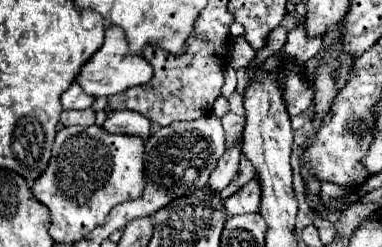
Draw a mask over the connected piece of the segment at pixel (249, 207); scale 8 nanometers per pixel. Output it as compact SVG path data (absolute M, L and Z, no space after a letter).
M258 178L250 180L250 184L244 184L242 190L238 190L234 196L224 200L224 210L226 216L236 216L236 214L248 214L248 212L258 212L260 208L260 188L258 188Z

